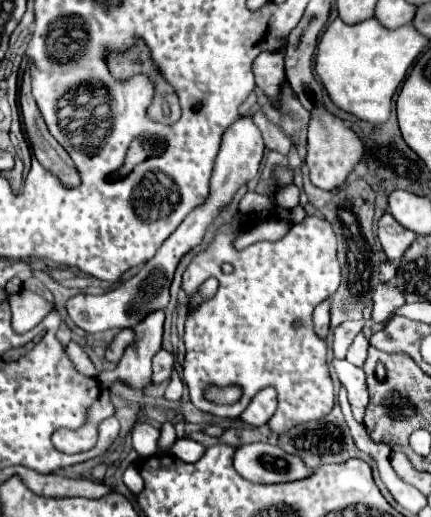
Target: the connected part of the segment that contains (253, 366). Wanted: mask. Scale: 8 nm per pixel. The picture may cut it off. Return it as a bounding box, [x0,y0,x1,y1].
[182,216,340,434]

